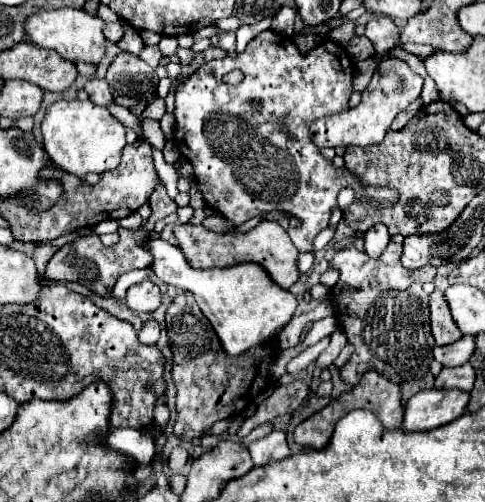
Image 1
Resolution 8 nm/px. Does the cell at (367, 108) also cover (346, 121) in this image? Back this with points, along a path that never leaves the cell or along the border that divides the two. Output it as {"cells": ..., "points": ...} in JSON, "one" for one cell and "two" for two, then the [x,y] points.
{"cells":"one","points":[[358,120]]}

